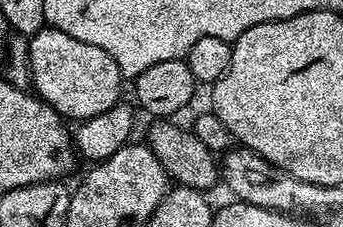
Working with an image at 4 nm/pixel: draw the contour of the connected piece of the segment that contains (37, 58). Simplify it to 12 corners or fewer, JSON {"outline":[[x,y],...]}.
{"outline":[[44,27],[33,89],[78,123],[120,104],[113,55]]}

